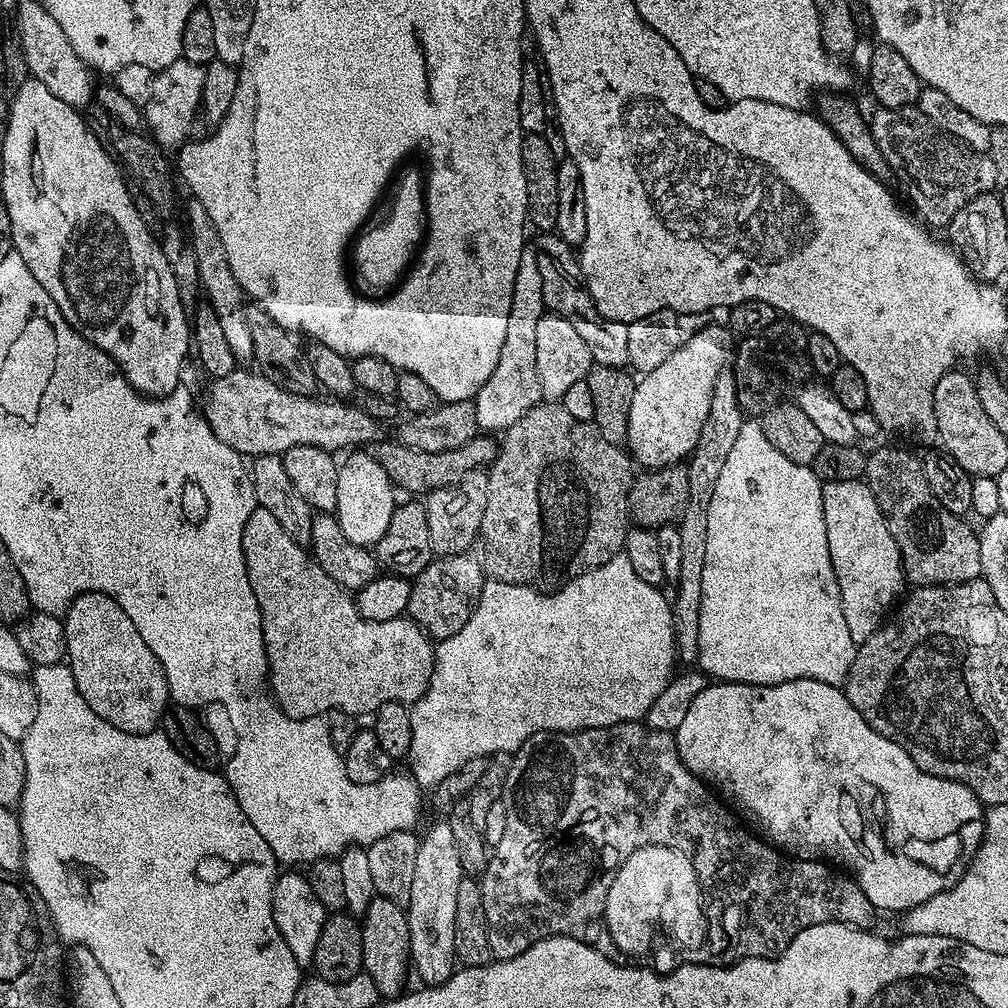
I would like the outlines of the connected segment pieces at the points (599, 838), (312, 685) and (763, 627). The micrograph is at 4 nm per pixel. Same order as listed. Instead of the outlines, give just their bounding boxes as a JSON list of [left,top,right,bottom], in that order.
[[479,720,878,966],[242,506,436,720],[698,419,858,686]]

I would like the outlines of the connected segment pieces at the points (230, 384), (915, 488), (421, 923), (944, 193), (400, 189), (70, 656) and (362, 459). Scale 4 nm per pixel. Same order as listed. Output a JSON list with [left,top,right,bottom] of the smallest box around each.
[[202,370,384,458],[864,448,982,585],[406,822,466,985],[870,106,1000,226],[354,168,428,289],[62,592,170,734],[336,450,396,548]]

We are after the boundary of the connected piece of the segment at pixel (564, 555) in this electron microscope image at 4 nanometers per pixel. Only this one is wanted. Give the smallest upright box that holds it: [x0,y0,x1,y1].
[479,402,634,592]

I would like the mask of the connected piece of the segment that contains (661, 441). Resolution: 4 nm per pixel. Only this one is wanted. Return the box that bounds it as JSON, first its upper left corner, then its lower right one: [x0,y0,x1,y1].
[627,324,734,469]

